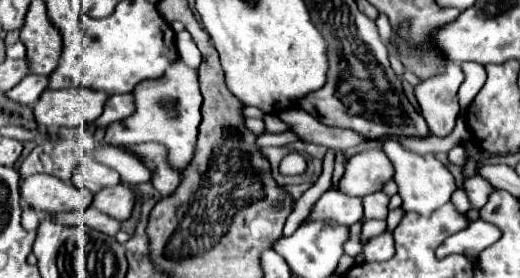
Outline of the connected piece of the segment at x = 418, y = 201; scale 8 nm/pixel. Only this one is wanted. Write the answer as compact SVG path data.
M387 139L383 145L387 157L391 157L391 163L395 165L395 183L399 185L399 195L403 199L405 211L417 211L421 215L431 215L435 209L445 205L453 191L457 189L455 179L445 163L435 159L435 155L419 155L415 151L405 149L399 141Z

